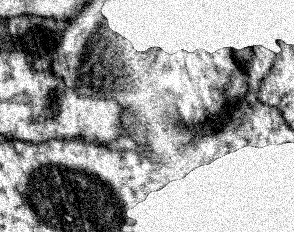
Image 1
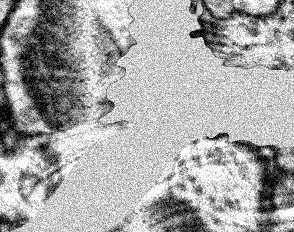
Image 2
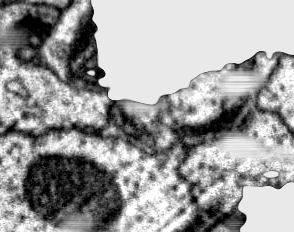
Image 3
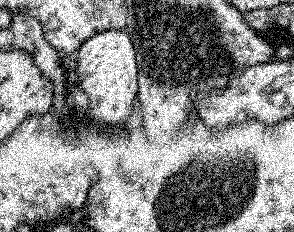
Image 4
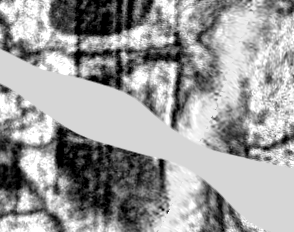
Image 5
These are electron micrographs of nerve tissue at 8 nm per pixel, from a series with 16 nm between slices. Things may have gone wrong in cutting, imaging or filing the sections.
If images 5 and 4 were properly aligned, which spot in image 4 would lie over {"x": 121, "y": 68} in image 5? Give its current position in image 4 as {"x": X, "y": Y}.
{"x": 198, "y": 114}

